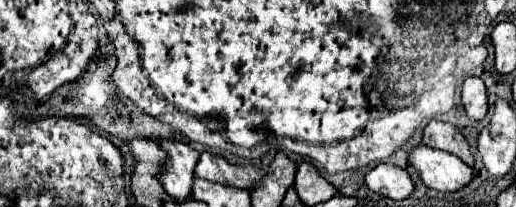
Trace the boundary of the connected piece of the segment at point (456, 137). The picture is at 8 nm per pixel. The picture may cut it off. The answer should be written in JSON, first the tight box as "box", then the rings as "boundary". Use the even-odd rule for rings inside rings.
{"box":[422,121,472,167],"boundary":[[[430,121],[426,127],[424,127],[424,133],[422,133],[422,143],[428,145],[428,147],[434,147],[434,149],[440,149],[440,151],[448,151],[456,157],[460,157],[466,165],[472,167],[472,153],[470,153],[470,147],[466,143],[466,139],[462,137],[462,133],[450,125],[450,123],[444,123],[444,121]]]}

